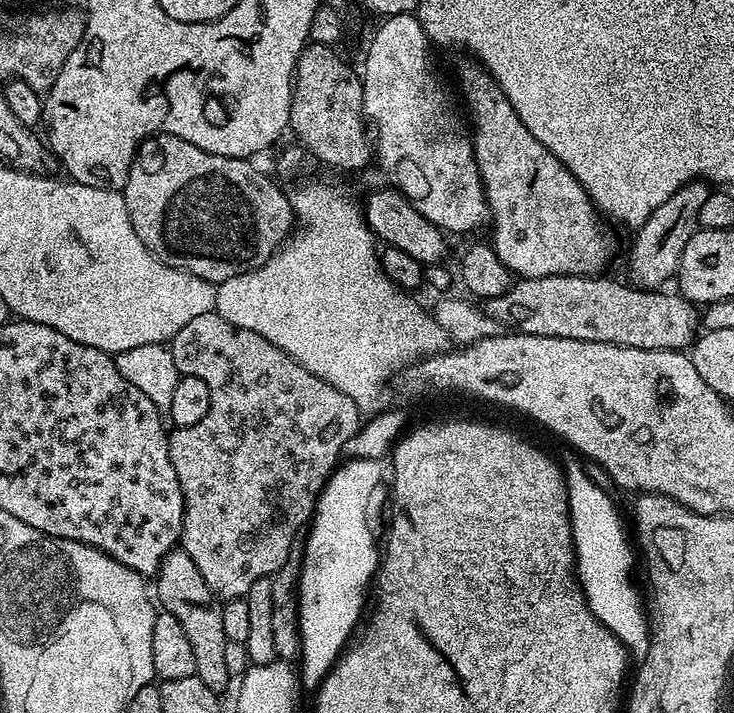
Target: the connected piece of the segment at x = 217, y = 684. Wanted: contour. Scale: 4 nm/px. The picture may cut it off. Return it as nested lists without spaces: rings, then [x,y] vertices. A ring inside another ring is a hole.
[[[180,546],[165,554],[162,566],[155,574],[154,583],[155,599],[164,603],[163,611],[178,618],[182,630],[186,630],[186,638],[190,638],[190,646],[194,650],[196,676],[217,694],[223,693],[223,689],[231,683],[232,677],[226,667],[228,639],[226,630],[222,630],[221,601],[213,597],[210,586],[206,586],[198,566],[194,566],[190,554],[186,554]]]

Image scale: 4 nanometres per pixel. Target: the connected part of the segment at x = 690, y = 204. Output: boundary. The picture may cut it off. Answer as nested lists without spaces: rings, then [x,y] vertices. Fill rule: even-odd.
[[[692,180],[683,184],[646,222],[641,228],[635,229],[636,242],[632,246],[632,256],[636,259],[635,283],[642,288],[660,290],[665,287],[668,279],[675,277],[680,271],[680,259],[682,250],[686,250],[686,242],[694,238],[694,234],[700,228],[698,210],[702,210],[706,198],[710,198],[713,189],[706,180]]]

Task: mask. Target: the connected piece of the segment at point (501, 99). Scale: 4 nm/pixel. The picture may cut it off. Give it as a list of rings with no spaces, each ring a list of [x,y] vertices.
[[[476,62],[471,63],[460,68],[460,92],[468,103],[472,149],[488,199],[490,224],[496,227],[490,238],[493,251],[516,278],[529,280],[547,276],[595,276],[603,273],[616,248],[605,217],[592,203],[578,178],[574,178],[574,174],[570,174],[570,170],[566,170],[566,166],[558,162],[558,158],[554,158],[554,154],[550,154],[550,150],[546,150],[546,146],[542,146],[542,142],[538,142],[530,130],[526,130],[526,122],[514,114],[506,94],[502,94],[487,68]]]

